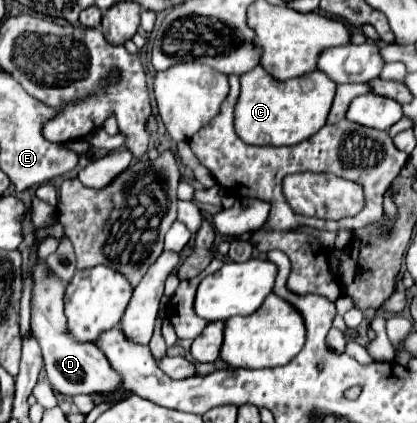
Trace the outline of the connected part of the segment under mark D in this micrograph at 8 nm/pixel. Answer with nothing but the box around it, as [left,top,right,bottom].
[32,263,120,397]

